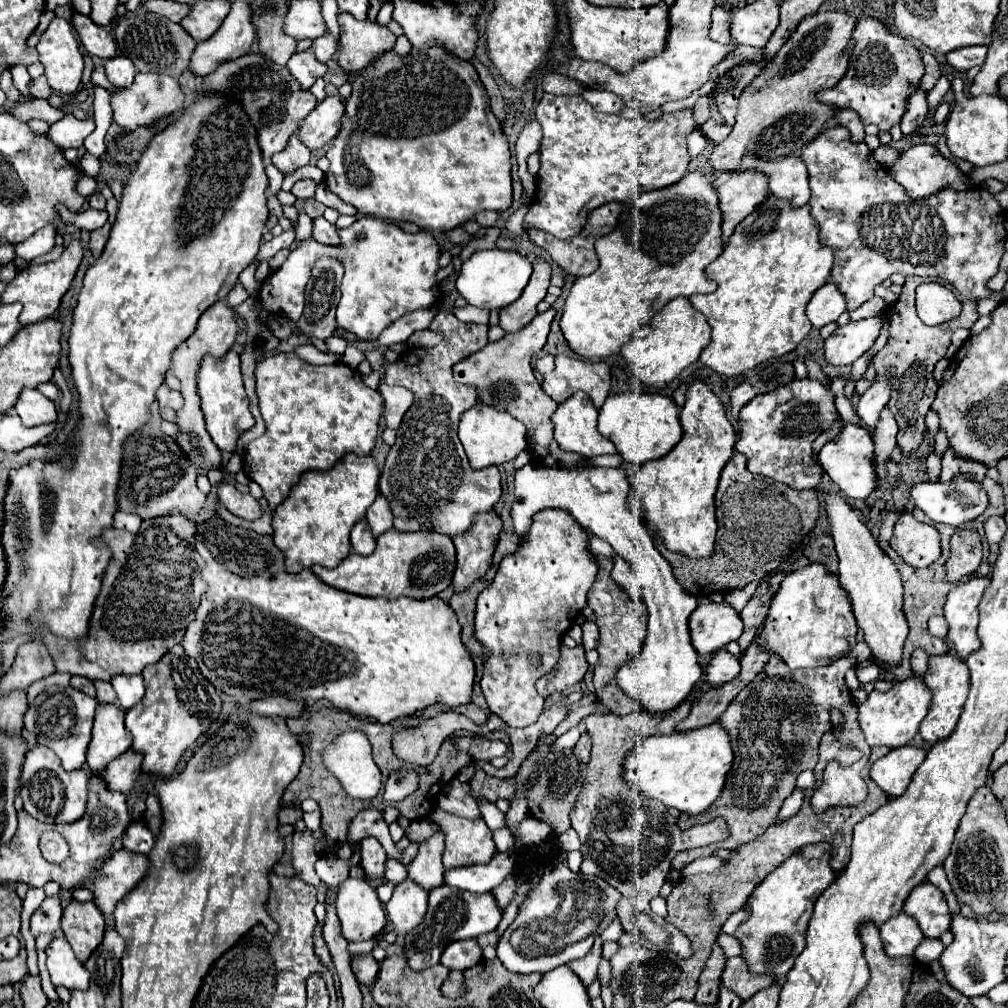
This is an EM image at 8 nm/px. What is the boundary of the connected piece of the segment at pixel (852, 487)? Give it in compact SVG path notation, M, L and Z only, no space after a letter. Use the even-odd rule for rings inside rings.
M846 423L840 435L826 443L818 455L820 465L830 475L830 479L850 497L850 499L866 499L878 485L878 473L874 463L874 441L866 427L856 427Z

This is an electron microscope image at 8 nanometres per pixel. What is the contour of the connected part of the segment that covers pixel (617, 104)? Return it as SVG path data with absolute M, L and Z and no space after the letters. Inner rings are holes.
M588 88L583 91L583 98L598 112L616 114L624 108L622 99L607 91Z

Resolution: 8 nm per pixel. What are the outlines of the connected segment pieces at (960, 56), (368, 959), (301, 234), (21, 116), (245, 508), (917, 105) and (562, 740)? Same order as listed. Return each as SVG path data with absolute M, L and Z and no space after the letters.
M962 47L946 53L946 63L952 65L956 71L968 71L970 67L982 65L986 59L988 49L986 47Z
M362 953L362 955L354 955L350 959L350 965L352 965L352 971L358 979L358 983L362 985L372 985L376 981L376 975L378 975L378 963L374 961L374 957L370 953Z
M300 209L298 221L296 221L296 241L304 241L312 235L312 219L306 215L304 209Z
M30 99L30 101L22 101L14 107L8 109L10 115L14 115L18 121L28 123L30 119L42 119L46 123L56 123L58 119L62 119L66 113L60 109L54 109L52 105L48 105L46 99Z
M220 483L218 485L218 501L236 517L254 521L260 517L260 505L252 495L240 493L234 485L230 483Z
M916 91L912 97L910 97L910 103L908 103L908 113L902 117L902 123L900 123L900 129L904 135L910 135L928 115L928 103L926 103L926 93L924 91Z
M574 727L574 729L570 729L566 735L562 735L562 737L558 737L556 741L554 741L554 747L550 749L550 751L564 751L564 749L572 749L574 745L576 745L576 741L578 741L578 737L580 737L580 731Z

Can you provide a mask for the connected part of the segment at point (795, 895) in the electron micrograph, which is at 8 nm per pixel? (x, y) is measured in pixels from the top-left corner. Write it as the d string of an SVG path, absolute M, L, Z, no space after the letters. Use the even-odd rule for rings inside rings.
M814 845L804 847L798 855L792 855L772 871L748 897L746 907L750 917L736 929L734 937L742 945L740 957L748 963L750 973L766 973L774 977L784 977L792 967L796 957L806 947L806 929L812 917L812 907L818 895L836 879L830 867L830 847ZM786 937L786 939L770 939Z

